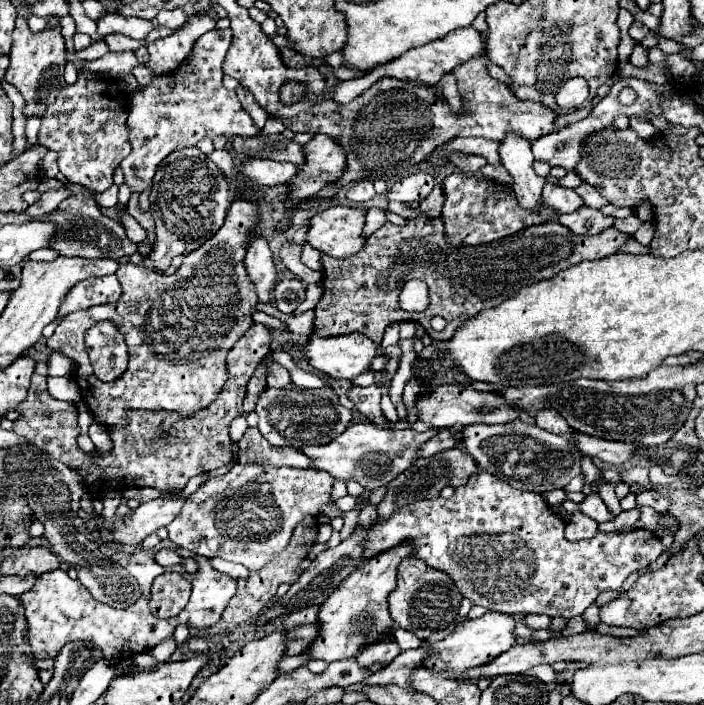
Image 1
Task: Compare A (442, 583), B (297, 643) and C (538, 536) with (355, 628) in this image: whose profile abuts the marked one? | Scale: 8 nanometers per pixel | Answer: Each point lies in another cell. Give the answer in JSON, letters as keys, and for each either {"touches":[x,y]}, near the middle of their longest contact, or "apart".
{"A":{"touches":[394,590]},"B":{"touches":[316,636]},"C":{"touches":[393,547]}}

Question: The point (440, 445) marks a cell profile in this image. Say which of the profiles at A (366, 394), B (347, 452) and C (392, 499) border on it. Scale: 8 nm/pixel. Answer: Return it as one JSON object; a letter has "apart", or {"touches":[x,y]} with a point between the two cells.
{"A":"apart","B":{"touches":[425,443]},"C":{"touches":[439,451]}}

